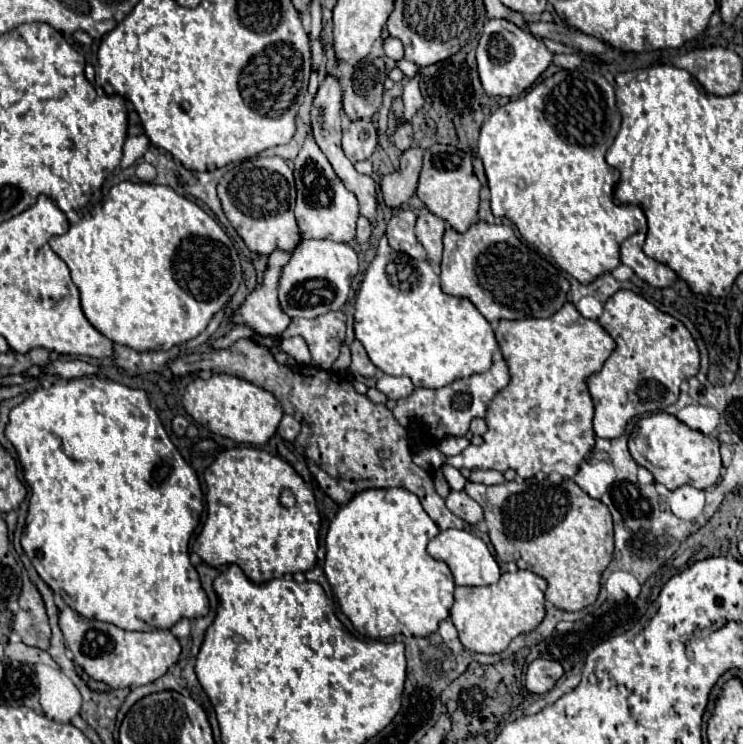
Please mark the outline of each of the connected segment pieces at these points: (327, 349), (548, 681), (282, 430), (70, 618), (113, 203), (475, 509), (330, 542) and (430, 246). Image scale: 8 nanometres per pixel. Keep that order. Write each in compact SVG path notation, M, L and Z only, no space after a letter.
M328 311L314 319L296 317L290 321L288 329L282 333L282 339L300 335L312 355L312 363L318 369L330 369L338 359L340 347L344 343L346 333L346 313Z
M536 659L528 665L525 674L525 687L530 693L546 693L562 677L562 665L559 661Z
M284 415L278 425L278 435L286 441L294 441L294 437L300 433L300 423L292 415Z
M70 607L60 611L60 629L66 639L66 647L74 653L74 661L96 681L110 687L140 687L162 677L178 659L180 643L168 631L124 631L116 625L102 621L88 621Z
M122 181L110 189L110 193L98 203L92 213L88 215L90 219L82 219L76 225L70 225L70 229L64 235L52 237L48 243L52 251L68 265L72 273L72 281L80 291L80 301L82 301L82 311L86 319L110 341L132 347L136 351L168 351L174 345L182 345L184 341L196 337L202 333L212 319L212 315L236 293L240 281L242 281L242 269L240 269L240 259L238 253L230 241L230 237L222 231L222 227L204 211L200 209L194 201L188 201L186 197L178 195L172 187L168 185L158 185L158 183L132 183L132 181Z
M450 491L446 497L446 505L454 515L458 515L460 519L464 519L472 525L484 521L482 507L466 491Z
M366 489L364 493L358 493L348 505L344 505L334 521L330 523L328 527L328 532L326 535L326 563L324 563L324 573L326 573L326 579L334 591L334 595L338 597L338 603L340 603L340 609L342 613L352 621L354 629L368 637L368 639L386 639L386 637L392 637L392 635L398 635L398 633L404 633L404 635L412 635L412 637L426 637L426 635L432 635L438 631L440 623L444 619L450 617L450 609L454 605L454 577L448 569L448 565L444 561L438 561L434 557L428 555L426 551L426 545L432 537L438 535L438 525L428 517L428 513L422 509L418 497L414 493L408 493L406 489Z
M426 211L416 221L416 237L428 253L428 261L436 273L440 273L440 257L442 257L442 237L446 223L434 213Z

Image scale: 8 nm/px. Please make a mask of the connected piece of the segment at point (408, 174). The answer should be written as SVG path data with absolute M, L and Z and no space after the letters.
M422 149L404 151L400 157L400 167L394 173L382 177L380 191L384 203L390 209L402 207L414 195L420 167L422 167L422 153L424 153Z

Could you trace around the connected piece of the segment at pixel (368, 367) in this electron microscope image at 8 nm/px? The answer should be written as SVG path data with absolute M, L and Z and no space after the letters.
M354 341L352 347L350 347L350 351L352 351L352 365L350 365L350 369L354 373L366 377L366 379L376 377L376 365L368 359L368 355L366 355L364 347L360 345L360 341Z

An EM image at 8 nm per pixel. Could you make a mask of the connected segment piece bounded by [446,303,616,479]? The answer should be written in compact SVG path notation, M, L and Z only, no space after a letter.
M566 303L560 311L556 311L556 313L554 313L552 317L548 317L548 319L500 321L500 325L498 325L498 329L496 329L496 341L498 341L498 345L500 345L500 351L502 351L502 355L504 355L504 359L506 359L506 363L508 363L508 367L510 367L510 375L512 375L512 379L510 379L510 383L508 383L502 391L496 393L496 397L492 399L492 403L490 403L490 407L488 407L488 413L486 413L486 417L484 417L488 429L486 429L486 433L482 435L482 443L480 443L480 445L468 445L460 455L446 457L446 465L452 463L452 465L458 467L458 469L460 469L460 467L466 467L466 469L474 469L474 467L478 467L478 469L496 469L496 471L514 469L522 479L532 477L532 475L536 475L538 471L542 471L542 473L546 473L546 475L548 475L548 473L560 473L562 477L572 479L572 477L578 473L580 465L582 465L584 461L588 461L588 457L594 453L594 443L596 443L596 433L594 433L594 427L592 427L592 419L594 419L594 403L592 403L592 397L590 397L588 381L586 381L586 379L602 369L604 361L610 357L610 353L612 353L614 347L616 347L614 339L612 339L612 337L598 325L598 321L584 319L584 317L576 311L576 307L574 307L572 303Z

